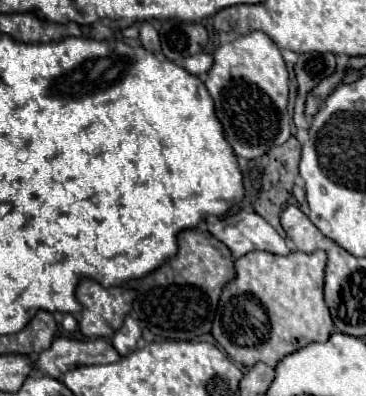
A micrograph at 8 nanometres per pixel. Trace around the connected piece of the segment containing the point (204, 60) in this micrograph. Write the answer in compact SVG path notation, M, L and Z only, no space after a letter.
M201 51L197 55L191 55L185 61L185 69L189 73L195 73L195 75L205 75L211 67L213 67L213 55L205 53L205 51Z

